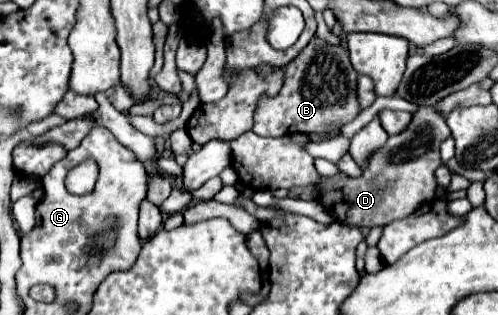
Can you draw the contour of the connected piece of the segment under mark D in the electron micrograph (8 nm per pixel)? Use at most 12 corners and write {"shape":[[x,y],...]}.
{"shape":[[417,105],[361,177],[323,177],[339,223],[377,227],[433,201],[443,113]]}

